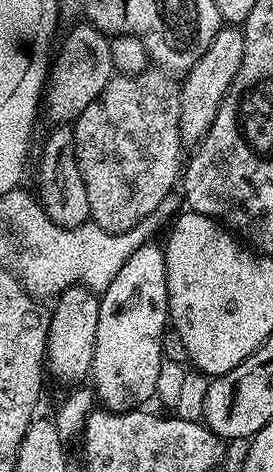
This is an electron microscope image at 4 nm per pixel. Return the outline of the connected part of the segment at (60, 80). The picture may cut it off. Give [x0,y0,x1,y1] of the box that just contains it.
[45,22,115,124]

